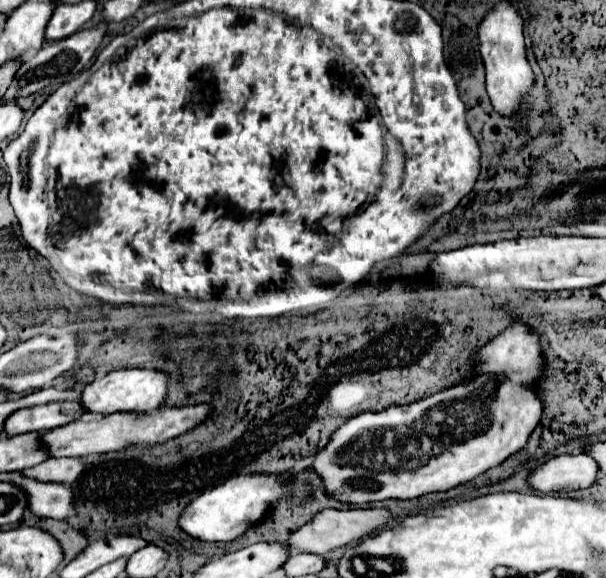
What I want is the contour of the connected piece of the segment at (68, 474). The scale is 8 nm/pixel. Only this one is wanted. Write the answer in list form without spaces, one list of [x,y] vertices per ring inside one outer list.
[[[60,458],[60,460],[44,460],[32,468],[22,470],[26,478],[34,478],[38,482],[56,482],[56,484],[72,484],[76,476],[84,470],[80,458]]]

